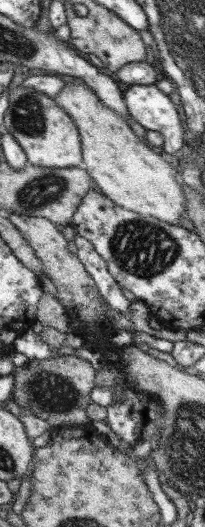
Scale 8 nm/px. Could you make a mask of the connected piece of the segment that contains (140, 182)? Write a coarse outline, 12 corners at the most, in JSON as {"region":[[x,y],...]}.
{"region":[[81,80],[52,100],[112,203],[179,225],[176,163],[139,141]]}

